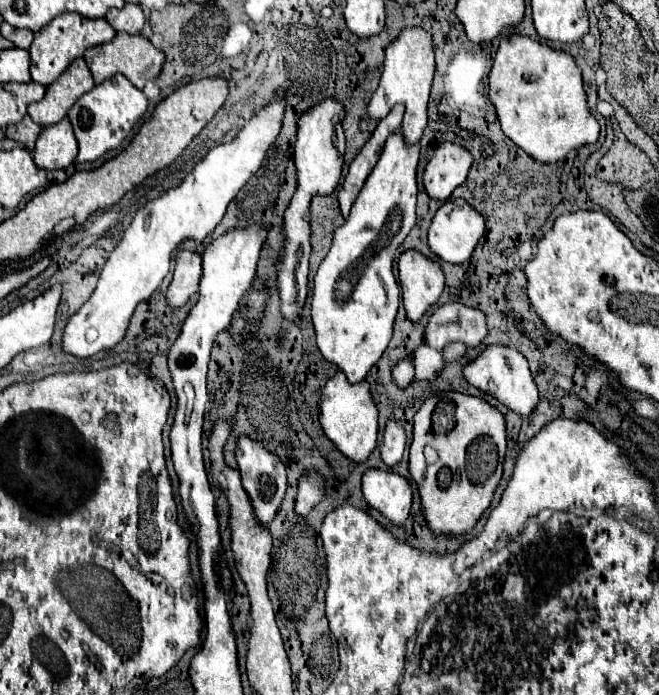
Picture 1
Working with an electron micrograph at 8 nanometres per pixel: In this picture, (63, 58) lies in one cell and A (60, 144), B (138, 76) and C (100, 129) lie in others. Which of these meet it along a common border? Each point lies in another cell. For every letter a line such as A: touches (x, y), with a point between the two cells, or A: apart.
A: apart
B: touches (100, 44)
C: apart

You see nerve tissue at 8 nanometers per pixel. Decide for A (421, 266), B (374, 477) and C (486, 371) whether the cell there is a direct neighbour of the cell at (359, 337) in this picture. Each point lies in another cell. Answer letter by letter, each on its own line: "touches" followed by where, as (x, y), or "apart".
A: touches (399, 286)
B: apart
C: apart

